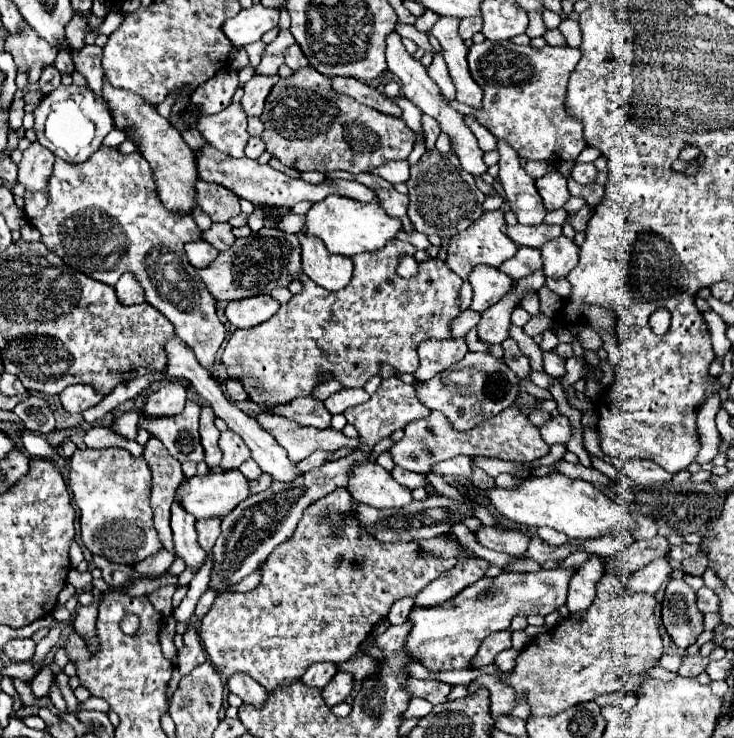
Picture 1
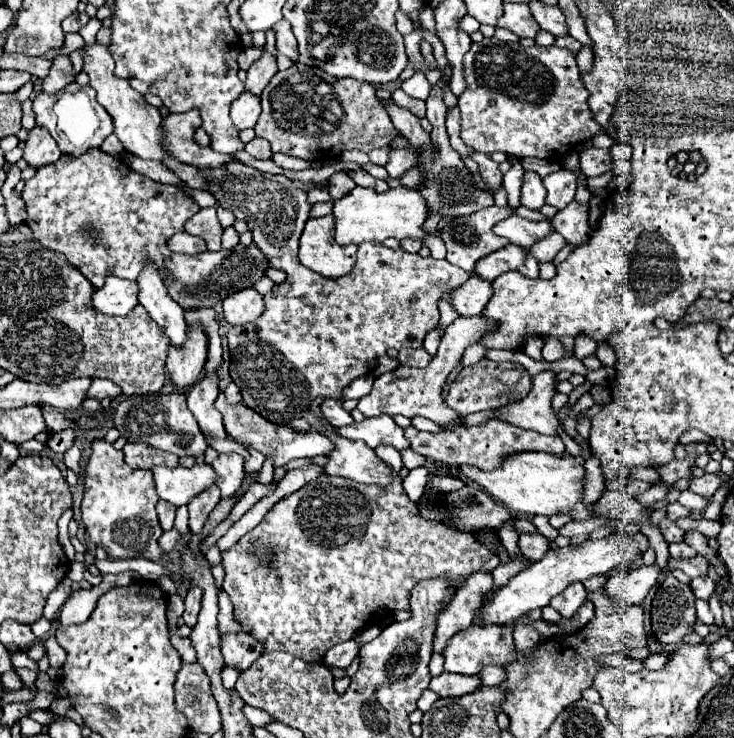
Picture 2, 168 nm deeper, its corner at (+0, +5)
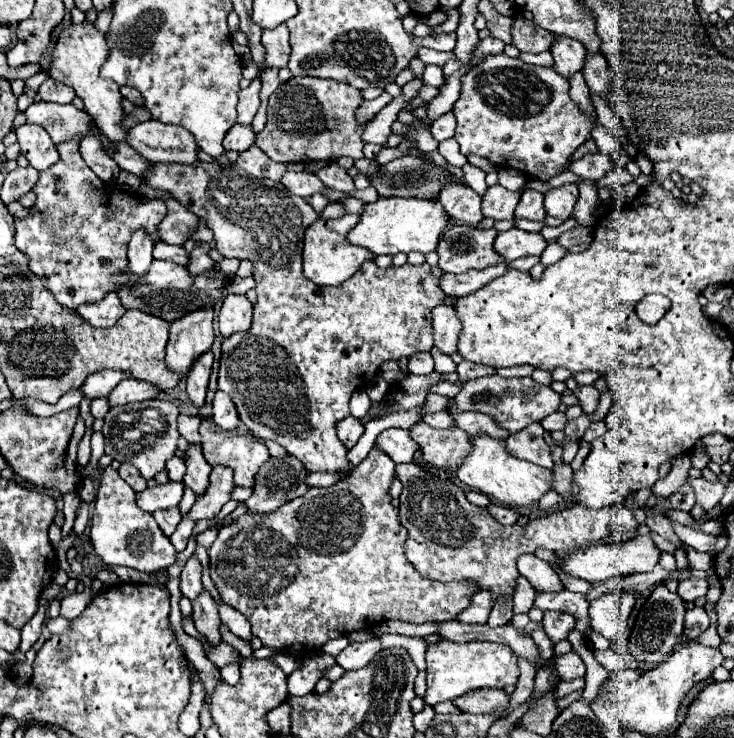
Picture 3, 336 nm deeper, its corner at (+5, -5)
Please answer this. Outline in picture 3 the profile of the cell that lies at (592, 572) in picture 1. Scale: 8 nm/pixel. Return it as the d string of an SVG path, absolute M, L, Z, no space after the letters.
M546 610L542 622L544 622L544 632L548 634L548 638L552 642L564 640L576 624L572 614L564 614L564 612L556 612L556 610Z

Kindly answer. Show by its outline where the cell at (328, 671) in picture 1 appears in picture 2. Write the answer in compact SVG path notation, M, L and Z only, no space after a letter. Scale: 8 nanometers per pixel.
M347 640L347 642L341 642L341 644L333 646L331 650L327 650L325 664L345 670L357 656L359 656L359 644L355 640Z

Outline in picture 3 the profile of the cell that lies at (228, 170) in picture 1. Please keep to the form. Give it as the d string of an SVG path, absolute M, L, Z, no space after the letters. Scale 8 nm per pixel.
M148 120L132 128L132 140L128 140L128 144L152 162L198 164L198 146L192 138L194 136L182 126Z

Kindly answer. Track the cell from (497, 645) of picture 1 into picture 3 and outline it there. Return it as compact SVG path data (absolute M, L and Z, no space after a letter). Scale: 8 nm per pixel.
M440 640L438 644L428 646L426 650L426 664L428 664L428 676L426 676L426 704L434 706L444 700L458 698L460 694L476 688L504 688L508 684L516 684L518 666L516 666L516 654L512 648L498 644L498 642L450 642Z

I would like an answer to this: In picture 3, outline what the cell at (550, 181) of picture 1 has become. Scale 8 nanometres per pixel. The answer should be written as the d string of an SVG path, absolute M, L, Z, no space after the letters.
M564 184L560 188L552 188L544 194L544 208L550 216L560 218L560 220L568 220L576 200L578 200L578 186Z

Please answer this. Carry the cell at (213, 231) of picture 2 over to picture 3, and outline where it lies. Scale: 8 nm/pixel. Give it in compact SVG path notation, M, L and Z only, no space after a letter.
M174 198L166 200L166 206L168 206L168 216L160 224L160 240L184 246L184 242L196 234L198 218Z

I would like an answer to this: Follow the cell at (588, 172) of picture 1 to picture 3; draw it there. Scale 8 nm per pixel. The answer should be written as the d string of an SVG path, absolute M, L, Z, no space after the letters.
M600 152L596 154L586 154L582 156L580 160L574 160L570 164L570 170L574 174L578 174L580 178L584 180L590 180L590 182L598 182L602 180L610 170L614 170L614 162L610 160L610 156L604 156Z

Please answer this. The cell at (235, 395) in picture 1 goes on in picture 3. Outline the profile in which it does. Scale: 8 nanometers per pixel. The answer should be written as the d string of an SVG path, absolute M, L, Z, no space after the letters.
M218 390L216 396L214 396L214 402L212 402L212 418L224 430L234 430L240 424L240 418L238 418L238 412L236 412L232 400L222 390Z

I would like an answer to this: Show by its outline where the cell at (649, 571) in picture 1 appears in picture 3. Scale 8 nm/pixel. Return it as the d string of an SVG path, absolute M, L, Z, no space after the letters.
M608 592L590 602L592 628L608 640L616 640L624 634L630 612L636 604L634 592Z

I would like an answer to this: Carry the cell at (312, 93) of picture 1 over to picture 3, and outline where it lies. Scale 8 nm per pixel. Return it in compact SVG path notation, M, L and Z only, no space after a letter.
M290 78L270 96L266 110L266 126L256 134L256 146L274 162L312 162L350 156L364 158L364 128L356 118L356 110L364 102L362 92L322 78Z

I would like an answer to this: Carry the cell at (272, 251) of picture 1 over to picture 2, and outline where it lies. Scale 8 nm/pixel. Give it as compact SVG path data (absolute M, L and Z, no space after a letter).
M241 244L231 250L219 250L219 252L203 252L195 256L185 254L171 254L165 260L163 266L169 276L173 276L173 282L167 284L169 296L183 308L183 310L197 310L197 308L211 308L229 294L235 294L235 290L243 290L253 286L255 280L259 280L265 270L269 268L267 258L257 250L253 244L251 248L243 248Z

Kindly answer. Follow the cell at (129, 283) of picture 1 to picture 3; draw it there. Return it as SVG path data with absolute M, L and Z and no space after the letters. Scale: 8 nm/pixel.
M110 292L104 300L78 308L76 312L96 328L110 328L112 324L116 324L116 320L120 320L124 316L126 308L124 308L120 296L116 292Z

